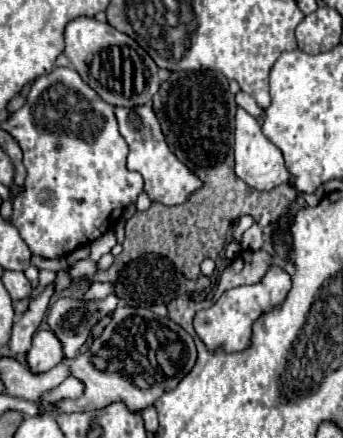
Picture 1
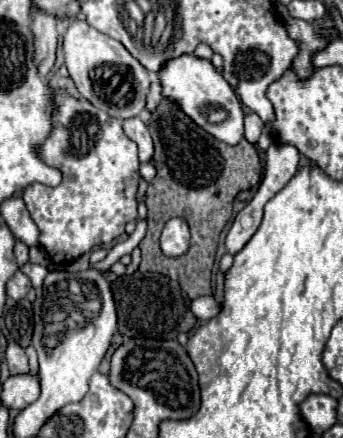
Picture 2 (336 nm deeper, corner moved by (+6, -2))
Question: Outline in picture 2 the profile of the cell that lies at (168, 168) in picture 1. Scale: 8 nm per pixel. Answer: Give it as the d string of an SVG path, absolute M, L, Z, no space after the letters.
M128 118L124 120L124 132L130 140L134 140L138 144L138 156L140 162L148 162L152 160L154 154L154 146L152 146L152 136L148 132L148 126L142 122L142 118Z

